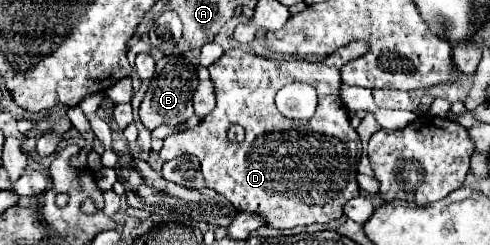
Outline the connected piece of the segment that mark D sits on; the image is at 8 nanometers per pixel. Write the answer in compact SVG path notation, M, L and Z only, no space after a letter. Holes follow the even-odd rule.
M365 41L349 43L335 53L331 53L325 61L309 63L303 59L287 59L275 61L267 57L259 57L255 53L243 49L229 49L209 65L209 75L217 95L217 107L203 119L199 125L187 133L169 135L159 151L163 161L175 159L183 155L195 155L201 161L201 171L207 181L207 187L225 195L233 207L241 211L257 211L267 217L269 227L285 229L297 225L313 225L313 223L329 223L343 215L343 205L359 195L357 185L357 131L349 123L349 113L343 107L337 89L341 85L341 67L361 55L365 55L369 45ZM285 83L309 83L317 89L319 105L311 119L307 121L291 121L283 117L275 107L275 91L279 91ZM231 125L241 125L245 129L243 143L227 143L227 131Z

